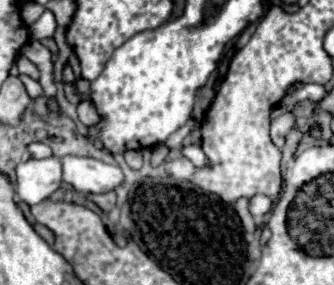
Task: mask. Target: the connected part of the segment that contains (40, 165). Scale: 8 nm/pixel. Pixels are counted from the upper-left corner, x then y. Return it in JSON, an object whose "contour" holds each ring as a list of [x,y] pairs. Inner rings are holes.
{"contour":[[[56,156],[36,160],[30,158],[16,168],[16,194],[34,206],[62,186],[62,162]]]}

